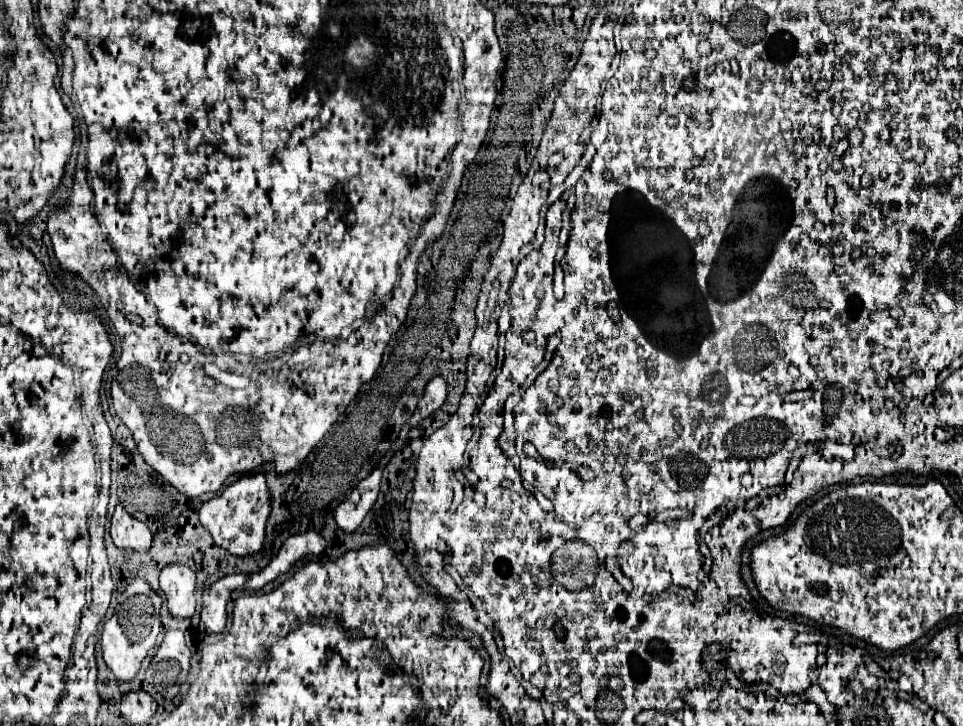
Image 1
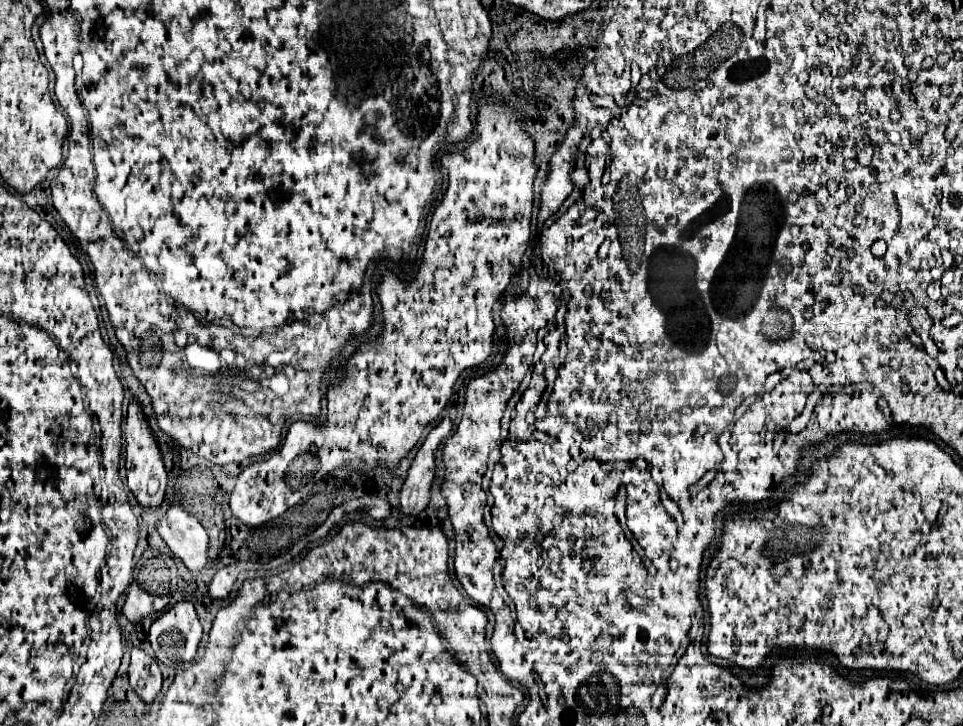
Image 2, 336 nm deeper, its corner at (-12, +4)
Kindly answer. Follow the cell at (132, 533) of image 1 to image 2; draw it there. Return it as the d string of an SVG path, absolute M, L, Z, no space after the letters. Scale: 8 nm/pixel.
M137 403L129 405L127 421L125 421L125 471L127 471L127 485L137 503L143 509L157 509L163 503L165 485L167 485L167 471L161 461L161 453L157 449L155 437L145 421L145 415L141 413L141 407Z

